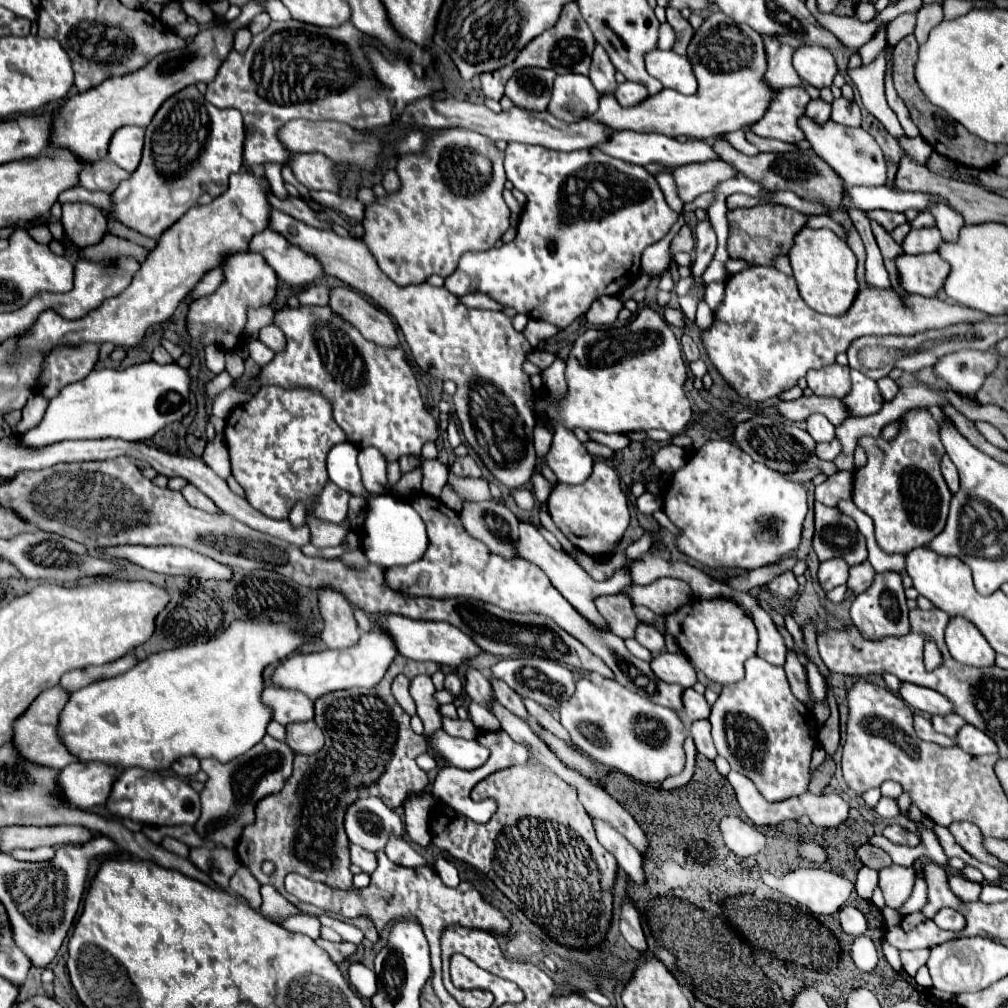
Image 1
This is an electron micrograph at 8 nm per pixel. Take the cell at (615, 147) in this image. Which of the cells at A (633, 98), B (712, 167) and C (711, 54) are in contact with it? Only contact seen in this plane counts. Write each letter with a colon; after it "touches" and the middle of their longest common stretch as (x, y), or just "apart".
A: apart
B: touches (695, 162)
C: touches (644, 132)

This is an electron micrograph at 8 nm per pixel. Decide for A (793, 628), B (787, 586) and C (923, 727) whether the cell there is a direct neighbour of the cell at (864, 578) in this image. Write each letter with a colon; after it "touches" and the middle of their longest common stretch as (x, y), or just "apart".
A: apart
B: apart
C: apart

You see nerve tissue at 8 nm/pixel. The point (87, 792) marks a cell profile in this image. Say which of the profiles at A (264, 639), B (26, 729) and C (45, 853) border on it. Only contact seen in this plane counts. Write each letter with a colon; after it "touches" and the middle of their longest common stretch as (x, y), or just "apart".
A: touches (98, 762)
B: touches (67, 764)
C: apart

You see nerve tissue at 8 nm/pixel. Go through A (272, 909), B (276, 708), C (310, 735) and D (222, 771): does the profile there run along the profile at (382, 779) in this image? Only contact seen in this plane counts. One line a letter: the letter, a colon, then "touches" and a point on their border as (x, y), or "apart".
A: touches (272, 886)
B: touches (313, 710)
C: touches (323, 741)
D: touches (262, 798)

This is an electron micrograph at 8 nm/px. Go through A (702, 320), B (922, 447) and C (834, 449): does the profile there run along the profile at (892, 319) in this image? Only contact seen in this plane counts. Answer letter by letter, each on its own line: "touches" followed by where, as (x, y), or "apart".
A: touches (711, 322)
B: apart
C: apart

